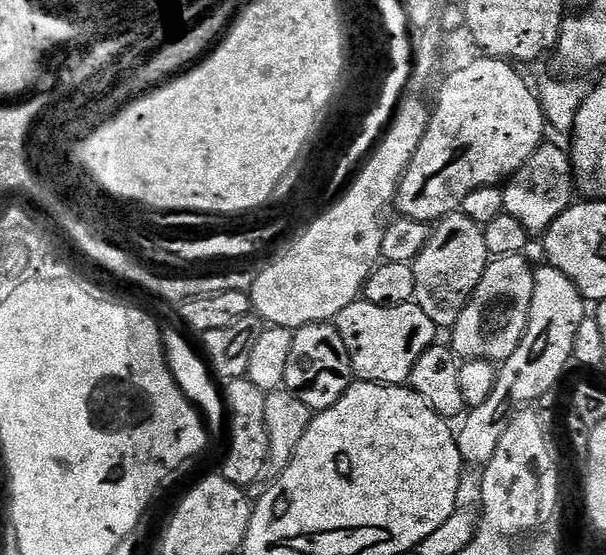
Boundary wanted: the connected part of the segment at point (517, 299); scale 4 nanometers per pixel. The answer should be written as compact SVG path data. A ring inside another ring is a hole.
M523 254L493 258L479 280L479 288L463 308L459 320L451 328L451 349L461 360L487 360L494 364L505 362L519 348L527 332L531 316L534 267Z

